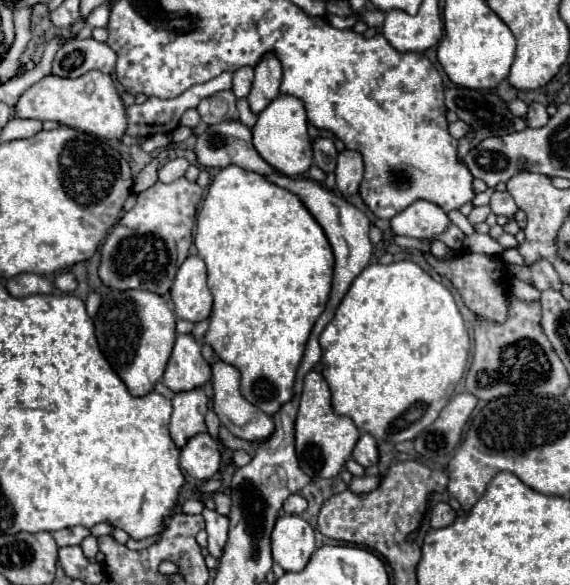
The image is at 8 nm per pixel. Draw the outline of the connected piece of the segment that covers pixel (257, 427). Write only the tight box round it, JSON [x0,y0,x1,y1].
[212,361,274,443]

